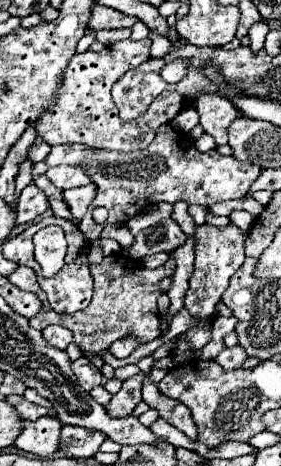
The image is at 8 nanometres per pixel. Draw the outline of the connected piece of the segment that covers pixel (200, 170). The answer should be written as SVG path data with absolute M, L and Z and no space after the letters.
M161 125L157 129L155 139L143 151L117 153L103 149L87 149L87 145L55 145L47 155L45 163L53 165L85 165L91 177L91 183L97 185L97 197L93 199L87 215L81 219L79 229L87 235L87 239L99 239L103 225L95 223L91 213L95 207L105 207L109 211L107 223L127 223L137 213L147 211L151 205L167 201L187 201L199 205L211 205L227 199L241 199L247 195L251 183L259 177L261 167L249 165L235 157L223 157L215 149L207 153L199 153L193 145L195 141L183 133L173 129L171 125Z

